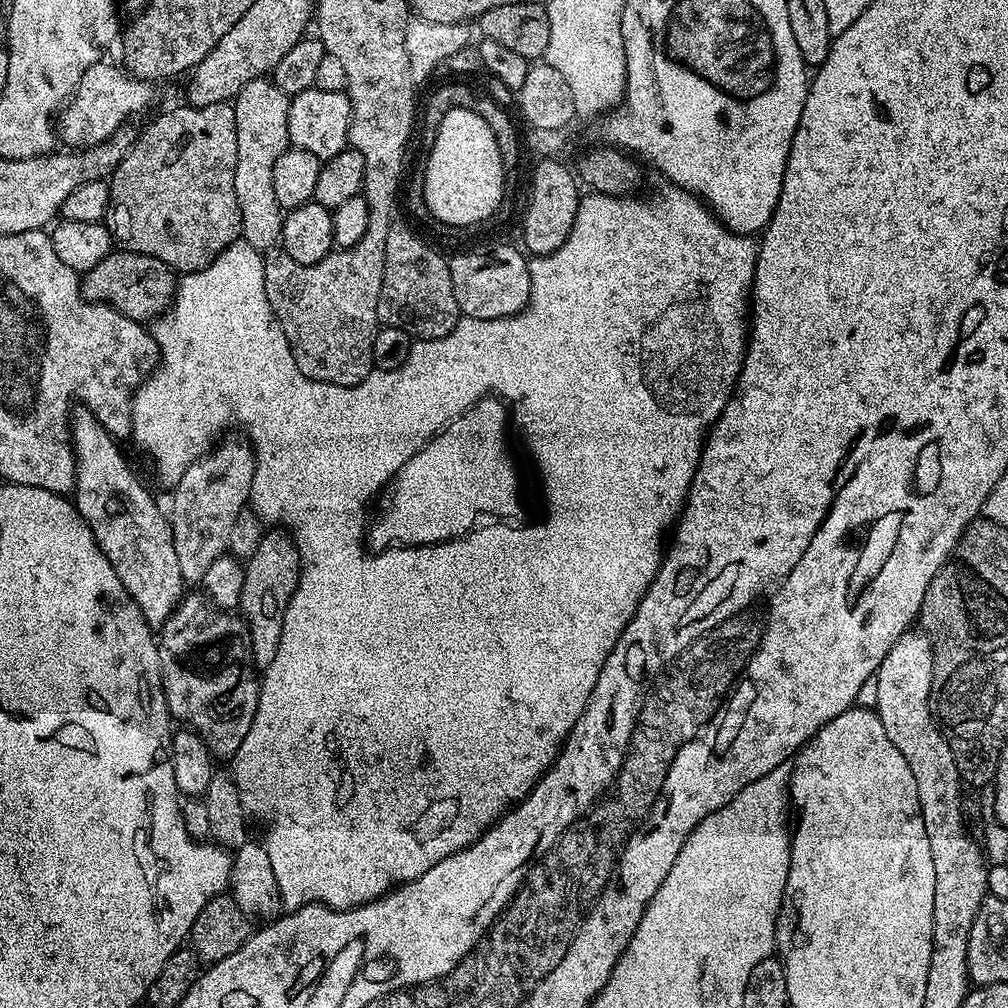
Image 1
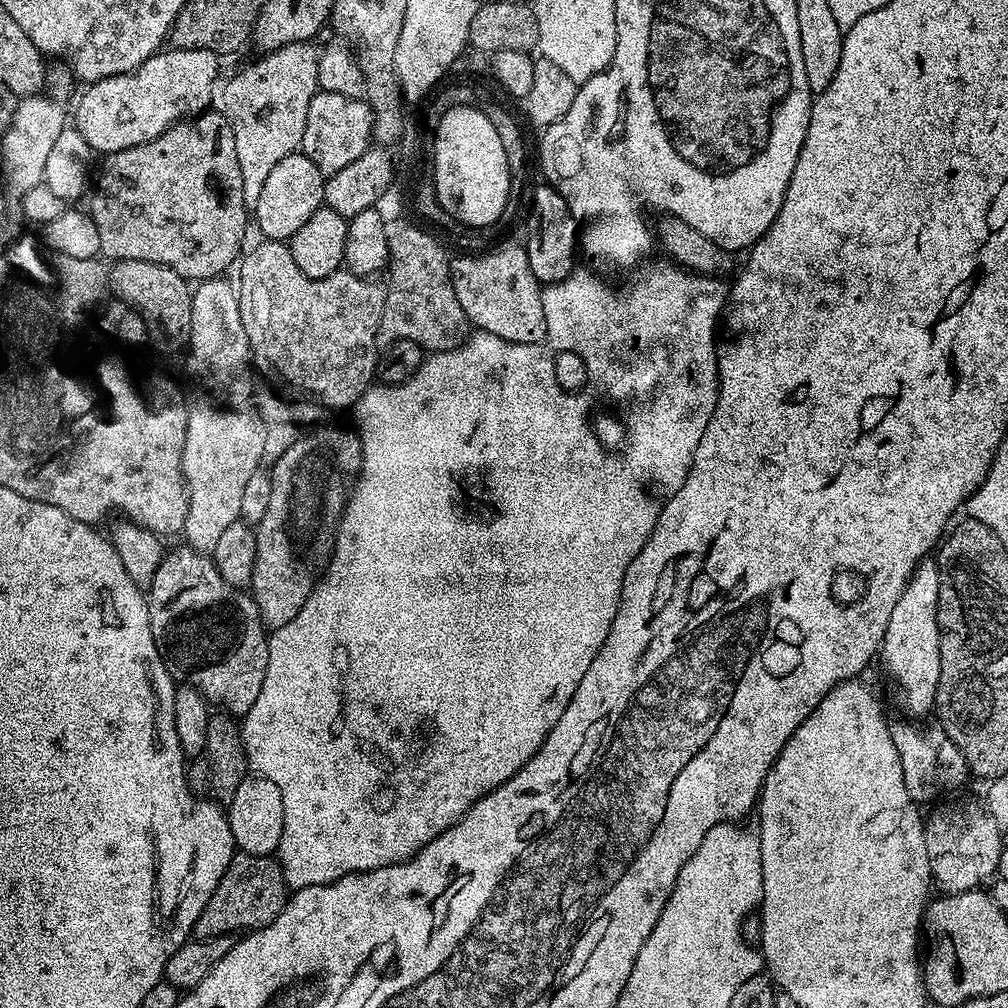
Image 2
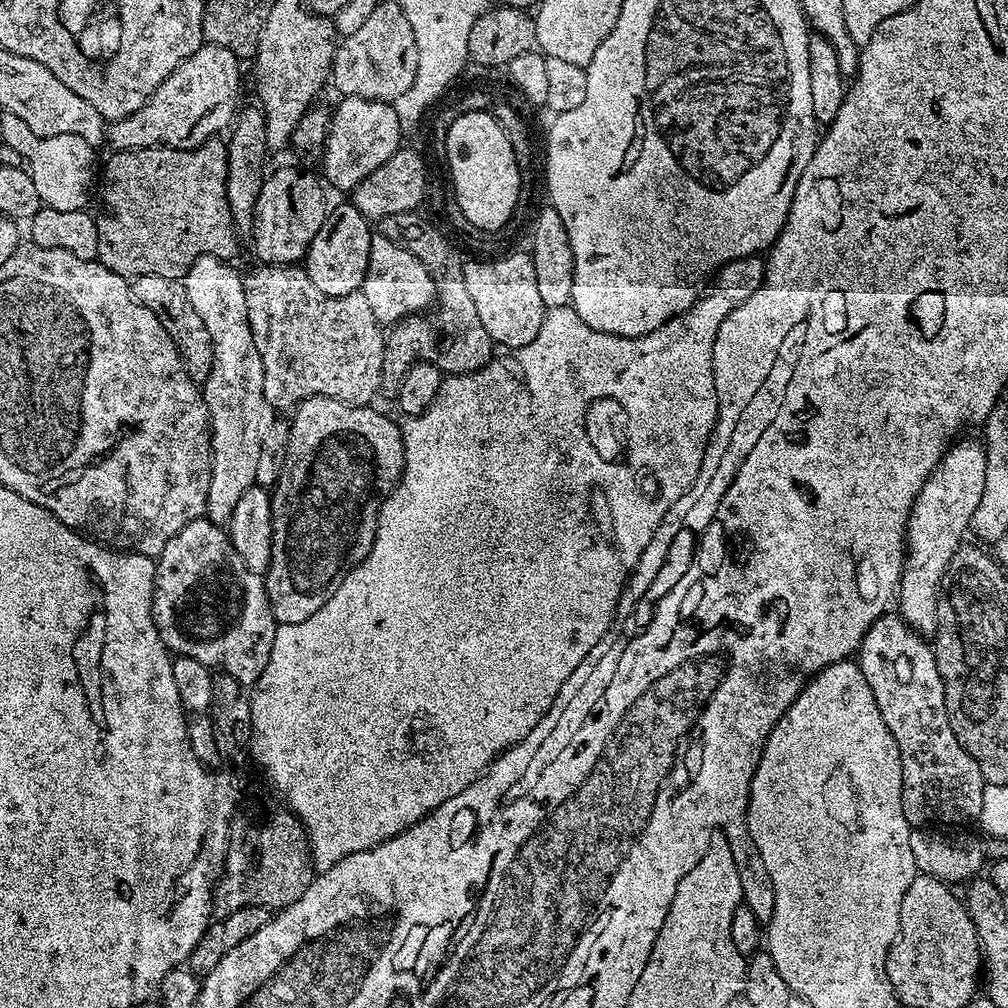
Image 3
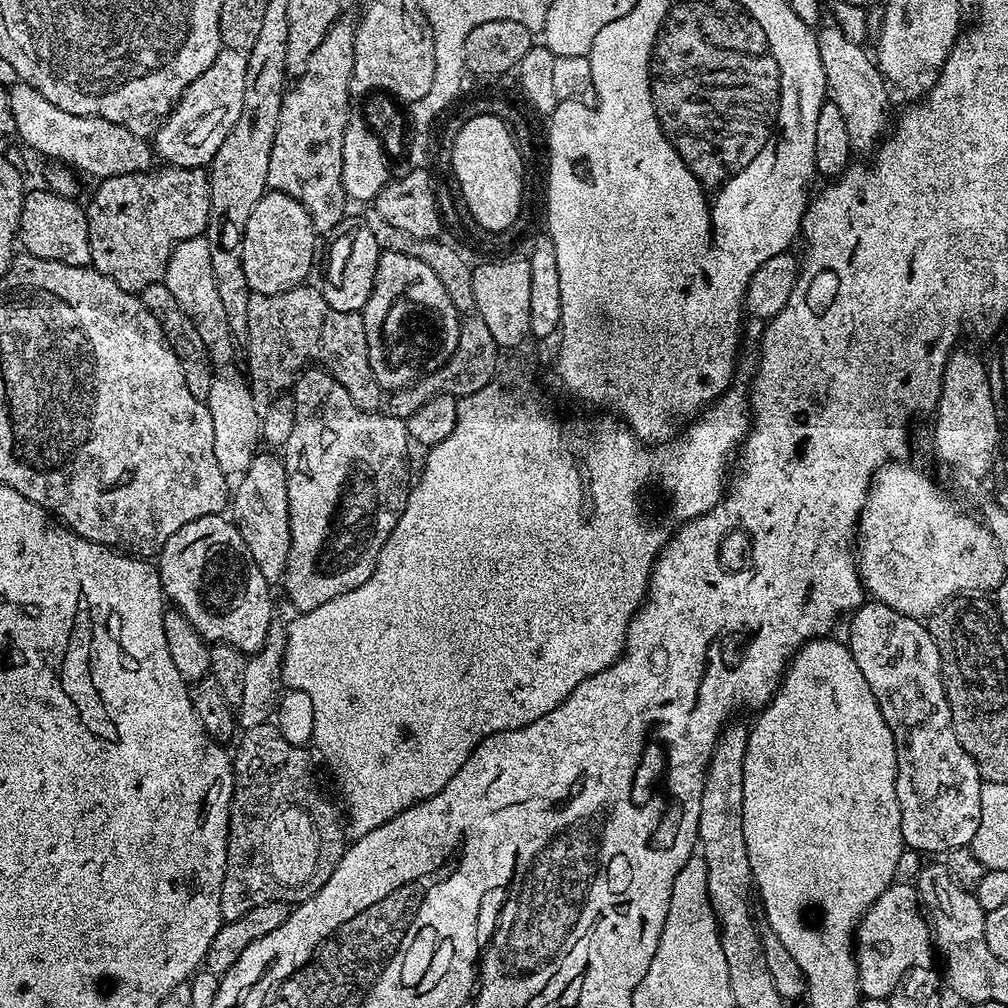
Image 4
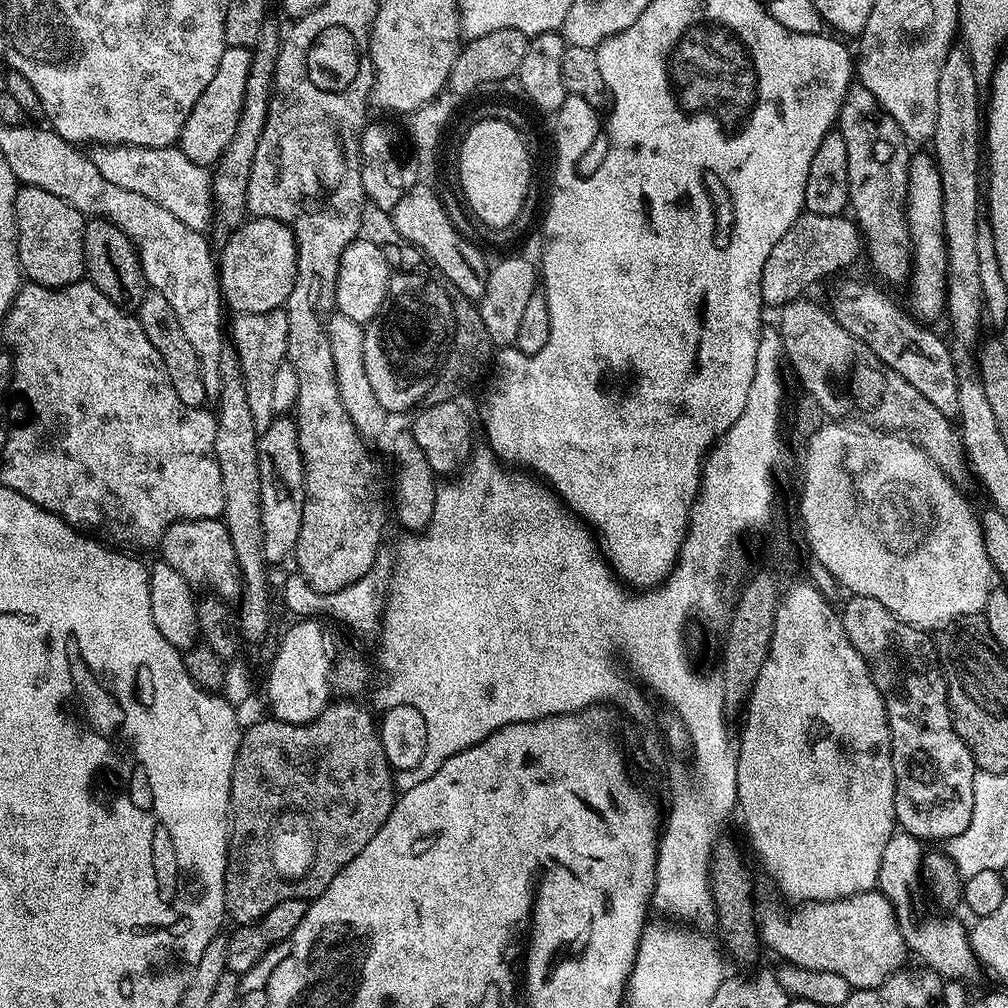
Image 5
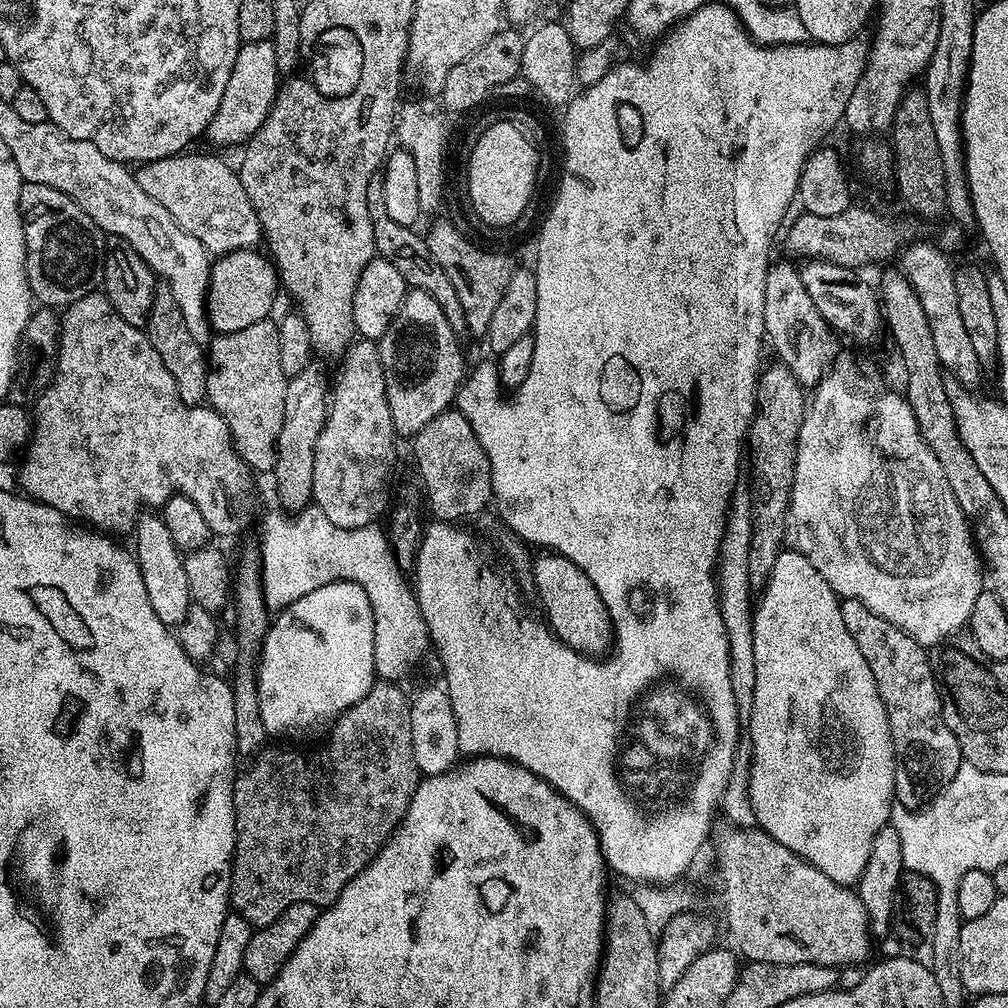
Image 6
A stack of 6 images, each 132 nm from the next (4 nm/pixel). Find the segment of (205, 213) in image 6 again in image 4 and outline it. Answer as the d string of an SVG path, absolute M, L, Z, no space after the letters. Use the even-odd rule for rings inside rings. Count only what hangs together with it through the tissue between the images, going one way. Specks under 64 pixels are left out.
M23 82L11 85L8 97L10 110L14 110L19 143L24 143L26 147L33 148L52 160L58 160L54 162L71 166L77 173L85 172L88 176L96 176L95 178L146 172L153 167L153 145L145 137L135 136L133 132L126 130L126 126L106 122L106 118L97 116L66 114L66 110L54 106L54 102L42 98L38 90Z

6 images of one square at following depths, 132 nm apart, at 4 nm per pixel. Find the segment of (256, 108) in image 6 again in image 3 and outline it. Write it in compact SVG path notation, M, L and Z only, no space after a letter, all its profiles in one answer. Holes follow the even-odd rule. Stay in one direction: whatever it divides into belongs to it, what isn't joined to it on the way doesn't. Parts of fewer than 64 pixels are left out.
M203 43L186 62L182 62L154 90L154 94L134 114L130 114L121 120L111 121L106 128L106 140L116 150L125 148L197 148L200 144L213 139L220 131L231 125L237 111L236 99L240 96L240 64L241 61L226 46Z

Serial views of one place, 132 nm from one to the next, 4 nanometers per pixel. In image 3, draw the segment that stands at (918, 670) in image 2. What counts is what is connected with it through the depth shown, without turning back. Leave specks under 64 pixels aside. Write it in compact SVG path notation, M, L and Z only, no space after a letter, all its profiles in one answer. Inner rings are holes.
M960 438L945 452L935 470L926 478L918 498L908 514L908 530L906 533L906 555L904 566L900 569L898 585L898 614L914 631L928 638L938 626L938 598L940 597L940 580L948 568L950 558L954 558L956 549L965 543L972 527L972 515L982 499L982 489L986 486L986 454L984 445L979 439L964 440Z

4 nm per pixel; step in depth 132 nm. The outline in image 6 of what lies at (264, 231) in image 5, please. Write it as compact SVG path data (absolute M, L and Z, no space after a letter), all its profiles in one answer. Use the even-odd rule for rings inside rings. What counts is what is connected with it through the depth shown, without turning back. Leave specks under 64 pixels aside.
M243 248L217 255L212 260L212 273L208 283L208 322L213 333L243 330L245 326L254 326L254 322L269 319L276 304L276 288L281 287L278 269L267 255L265 257L256 248Z

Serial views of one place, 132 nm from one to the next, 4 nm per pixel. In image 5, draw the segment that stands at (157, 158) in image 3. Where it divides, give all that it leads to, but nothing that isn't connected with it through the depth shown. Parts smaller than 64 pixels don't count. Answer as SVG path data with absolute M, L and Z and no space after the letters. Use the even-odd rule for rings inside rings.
M92 218L84 225L84 267L87 279L110 302L120 305L128 310L133 306L139 306L146 291L144 271L140 265L140 254L132 239L118 226L103 218Z

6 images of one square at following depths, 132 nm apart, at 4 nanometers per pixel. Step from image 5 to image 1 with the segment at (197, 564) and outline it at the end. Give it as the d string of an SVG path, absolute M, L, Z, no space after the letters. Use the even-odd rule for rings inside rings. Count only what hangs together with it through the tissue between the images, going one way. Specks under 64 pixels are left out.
M185 595L170 613L167 623L159 629L160 677L168 703L168 714L173 721L197 732L213 757L231 758L235 756L238 746L242 746L258 710L258 669L252 663L252 643L243 616L232 610L218 608L215 604L206 602L203 595L200 596Z

